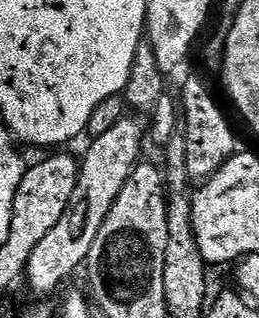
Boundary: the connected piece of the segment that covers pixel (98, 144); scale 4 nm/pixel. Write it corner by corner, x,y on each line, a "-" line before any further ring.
125,116
109,128
102,136
91,139
87,144
88,151
84,158
79,159
80,171
78,184
74,187
74,196
70,196
70,204
66,212
62,212
62,220
54,224
51,232
40,241
38,248
28,261
26,283
36,296
48,296
51,290
56,290
76,269
83,267
90,256
90,248
94,248
94,240
106,224
106,216
110,216
110,208
114,208
114,200
118,200
118,192
126,184
126,180
134,172
141,161
140,149
146,145
146,126
136,116

